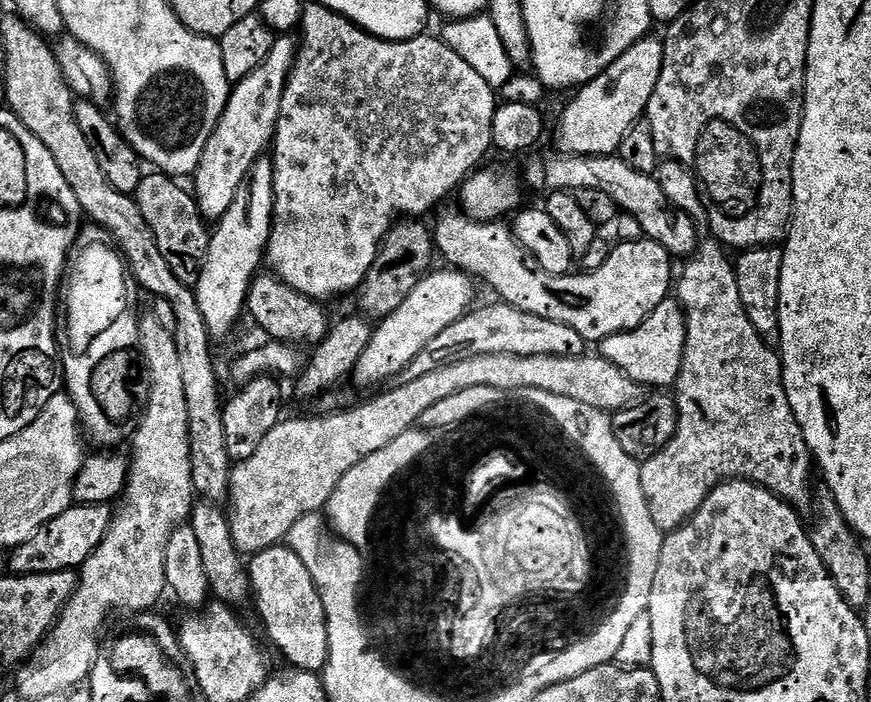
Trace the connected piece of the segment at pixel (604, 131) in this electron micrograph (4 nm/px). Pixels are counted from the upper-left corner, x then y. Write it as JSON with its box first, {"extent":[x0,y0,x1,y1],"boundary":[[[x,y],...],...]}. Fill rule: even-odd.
{"extent":[555,34,664,156],"boundary":[[[656,34],[643,36],[634,46],[627,48],[602,74],[575,93],[556,128],[555,147],[561,152],[579,156],[611,156],[621,151],[624,139],[636,123],[645,119],[658,74],[662,74],[664,40]]]}

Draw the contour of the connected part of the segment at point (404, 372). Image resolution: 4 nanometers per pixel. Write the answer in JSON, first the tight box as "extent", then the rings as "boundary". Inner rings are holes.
{"extent":[398,302,586,384],"boundary":[[[503,302],[488,304],[485,308],[473,307],[468,315],[463,316],[454,326],[446,326],[434,342],[426,346],[401,370],[398,380],[408,384],[414,378],[422,378],[422,374],[430,374],[447,364],[462,362],[462,358],[478,358],[478,354],[518,354],[533,356],[534,354],[550,354],[551,356],[582,356],[586,352],[586,341],[578,330],[570,330],[570,326],[562,326],[562,322],[550,322],[550,318],[538,318],[538,314],[526,314],[526,310],[518,310]]]}

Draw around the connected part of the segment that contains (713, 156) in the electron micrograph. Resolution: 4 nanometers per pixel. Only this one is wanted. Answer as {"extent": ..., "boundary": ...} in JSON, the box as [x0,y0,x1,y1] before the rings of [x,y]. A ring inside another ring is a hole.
{"extent":[694,120,766,220],"boundary":[[[711,120],[704,127],[704,133],[698,138],[694,171],[707,199],[711,203],[713,200],[716,203],[713,205],[719,211],[748,220],[765,209],[762,184],[766,182],[766,174],[760,161],[760,152],[751,138],[732,124],[724,120]]]}

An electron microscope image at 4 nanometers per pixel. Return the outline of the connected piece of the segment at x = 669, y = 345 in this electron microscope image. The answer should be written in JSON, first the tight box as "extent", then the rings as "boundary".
{"extent":[599,298,688,390],"boundary":[[[669,298],[661,302],[634,330],[619,332],[599,341],[599,355],[605,356],[618,370],[626,370],[634,382],[648,390],[668,390],[675,385],[682,370],[682,358],[686,350],[686,326],[688,319],[680,301]]]}

